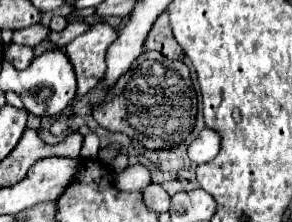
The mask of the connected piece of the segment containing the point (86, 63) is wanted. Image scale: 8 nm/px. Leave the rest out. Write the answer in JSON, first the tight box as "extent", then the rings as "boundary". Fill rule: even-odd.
{"extent":[64,22,116,102],"boundary":[[[100,22],[94,24],[90,28],[90,32],[86,32],[86,36],[80,36],[78,40],[72,40],[64,52],[76,72],[76,80],[78,80],[78,92],[76,92],[76,100],[80,102],[84,98],[84,94],[88,94],[92,88],[98,86],[98,82],[104,76],[104,54],[106,48],[114,42],[116,32],[112,26]]]}

